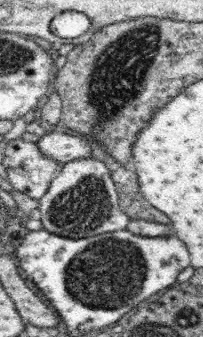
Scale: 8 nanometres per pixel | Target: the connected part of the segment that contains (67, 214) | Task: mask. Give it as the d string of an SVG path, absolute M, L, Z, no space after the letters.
M100 156L74 159L60 166L48 191L38 200L37 216L49 233L68 239L84 239L127 230L129 217L118 206L119 192L108 167Z

